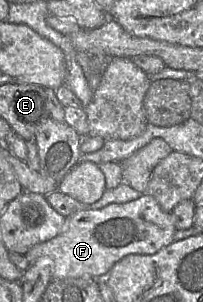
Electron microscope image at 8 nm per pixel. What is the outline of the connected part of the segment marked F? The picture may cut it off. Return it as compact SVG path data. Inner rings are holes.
M143 193L140 198L127 203L114 203L101 209L84 209L66 218L64 229L56 237L32 246L24 255L30 265L40 257L50 257L53 260L51 280L65 278L104 279L113 265L123 257L130 254L155 254L174 242L173 235L176 232L172 213L163 211L156 200L146 193Z

